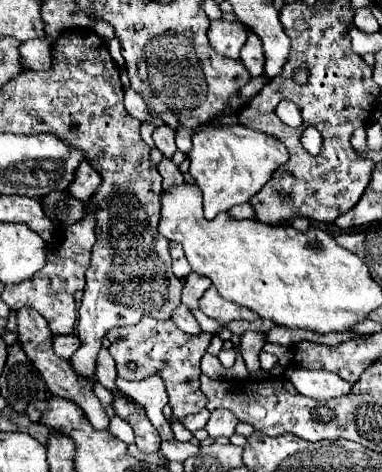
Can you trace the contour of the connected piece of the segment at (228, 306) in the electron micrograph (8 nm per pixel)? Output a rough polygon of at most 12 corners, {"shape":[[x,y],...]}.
{"shape":[[217,288],[201,298],[201,310],[225,324],[257,320],[245,306],[227,302]]}

